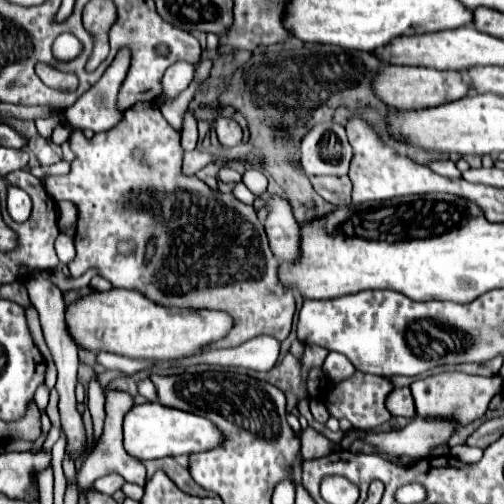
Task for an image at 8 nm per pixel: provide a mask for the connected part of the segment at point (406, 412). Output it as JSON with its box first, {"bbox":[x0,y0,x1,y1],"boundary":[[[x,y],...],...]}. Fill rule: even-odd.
{"bbox":[386,387,416,417],"boundary":[[[410,387],[392,389],[390,395],[386,397],[386,407],[396,417],[416,417],[416,407],[414,407]]]}

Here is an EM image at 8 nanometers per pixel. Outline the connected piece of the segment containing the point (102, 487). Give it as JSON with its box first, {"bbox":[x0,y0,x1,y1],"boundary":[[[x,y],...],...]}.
{"bbox":[94,473,124,495],"boundary":[[[110,473],[110,475],[104,475],[94,481],[94,489],[100,493],[106,493],[106,495],[114,495],[114,491],[118,491],[122,485],[124,485],[124,481],[120,479],[118,473]]]}

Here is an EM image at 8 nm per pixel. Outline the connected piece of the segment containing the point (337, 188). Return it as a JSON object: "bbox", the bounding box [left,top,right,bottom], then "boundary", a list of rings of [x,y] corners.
{"bbox":[310,175,352,205],"boundary":[[[320,175],[320,177],[310,177],[310,183],[314,191],[324,197],[332,205],[348,205],[350,203],[350,193],[352,193],[352,183],[348,175],[344,177],[332,177],[332,175]]]}

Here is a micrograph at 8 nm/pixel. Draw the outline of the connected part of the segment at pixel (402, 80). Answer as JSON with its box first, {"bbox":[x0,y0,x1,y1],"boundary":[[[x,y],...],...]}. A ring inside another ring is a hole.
{"bbox":[374,65,470,109],"boundary":[[[386,65],[386,69],[378,71],[378,79],[374,79],[374,91],[382,103],[396,109],[422,109],[422,107],[436,107],[448,101],[462,99],[470,93],[470,85],[464,81],[462,73],[458,71],[438,71],[426,67],[396,67]]]}

